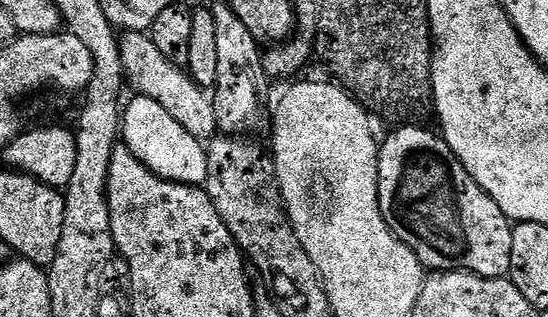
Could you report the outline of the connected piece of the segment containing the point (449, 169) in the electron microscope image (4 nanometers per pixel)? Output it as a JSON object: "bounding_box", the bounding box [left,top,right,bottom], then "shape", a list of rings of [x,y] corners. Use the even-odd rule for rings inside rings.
{"bounding_box":[378,124,513,280],"shape":[[[408,124],[383,137],[378,162],[378,198],[390,230],[399,240],[406,242],[421,264],[429,269],[472,272],[491,280],[507,277],[512,271],[513,225],[498,202],[494,202],[494,198],[474,182],[443,135],[433,132]]]}

